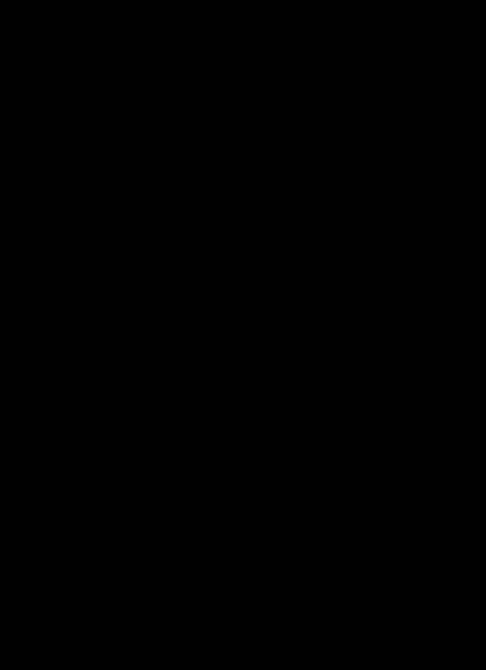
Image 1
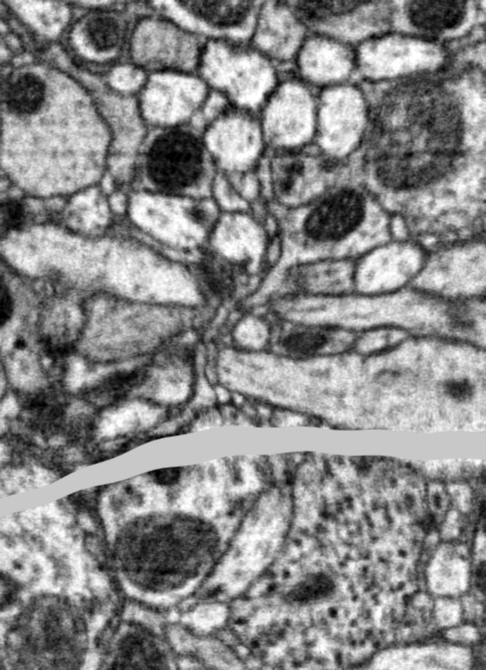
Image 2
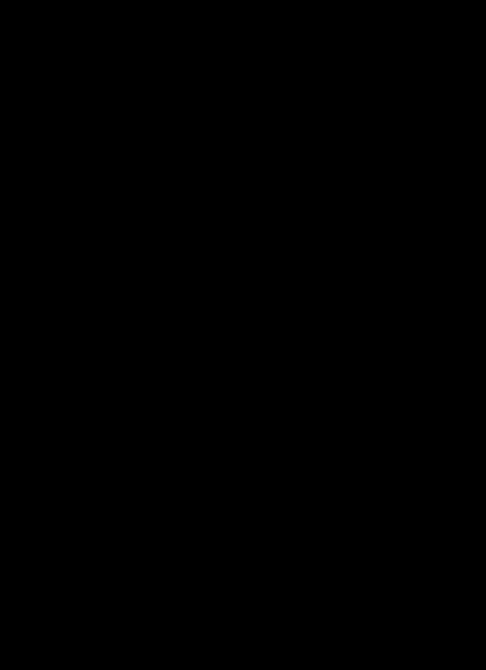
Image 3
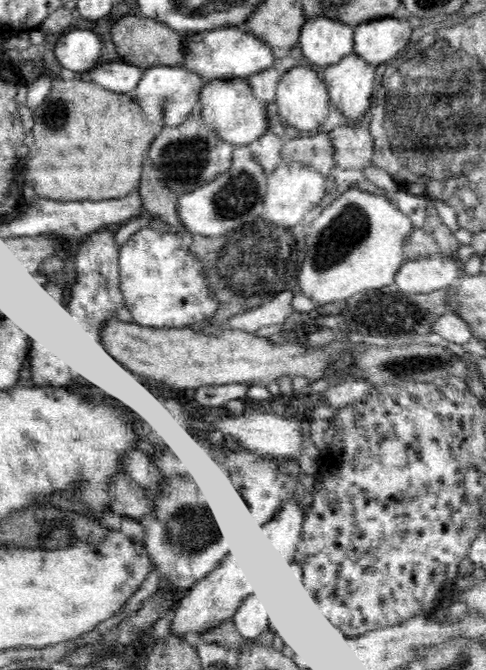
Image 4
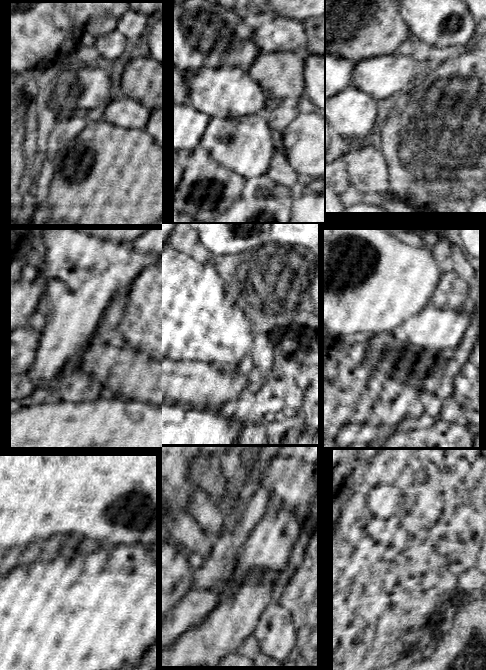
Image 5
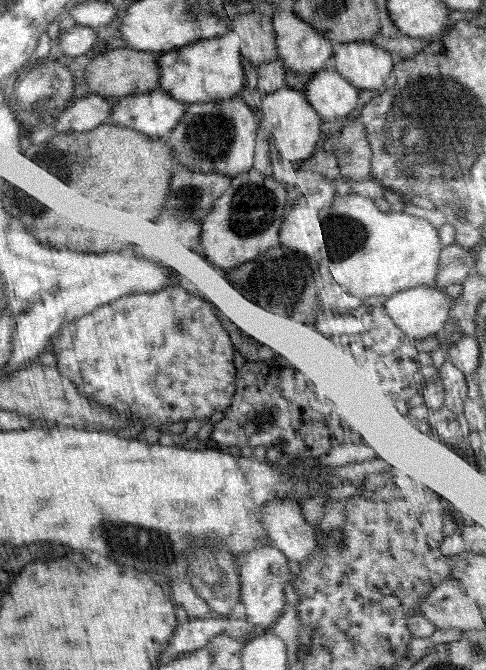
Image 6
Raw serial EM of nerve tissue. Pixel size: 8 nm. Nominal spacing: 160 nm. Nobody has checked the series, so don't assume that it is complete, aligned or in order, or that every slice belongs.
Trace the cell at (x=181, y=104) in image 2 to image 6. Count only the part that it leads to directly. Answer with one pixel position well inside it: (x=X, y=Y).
(x=154, y=113)

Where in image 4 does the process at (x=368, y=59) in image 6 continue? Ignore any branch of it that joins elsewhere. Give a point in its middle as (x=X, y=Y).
(x=378, y=41)

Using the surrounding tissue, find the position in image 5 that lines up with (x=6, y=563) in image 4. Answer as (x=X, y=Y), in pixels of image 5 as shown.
(x=7, y=593)

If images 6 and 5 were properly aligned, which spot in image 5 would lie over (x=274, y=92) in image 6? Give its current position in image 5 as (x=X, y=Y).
(x=296, y=113)

